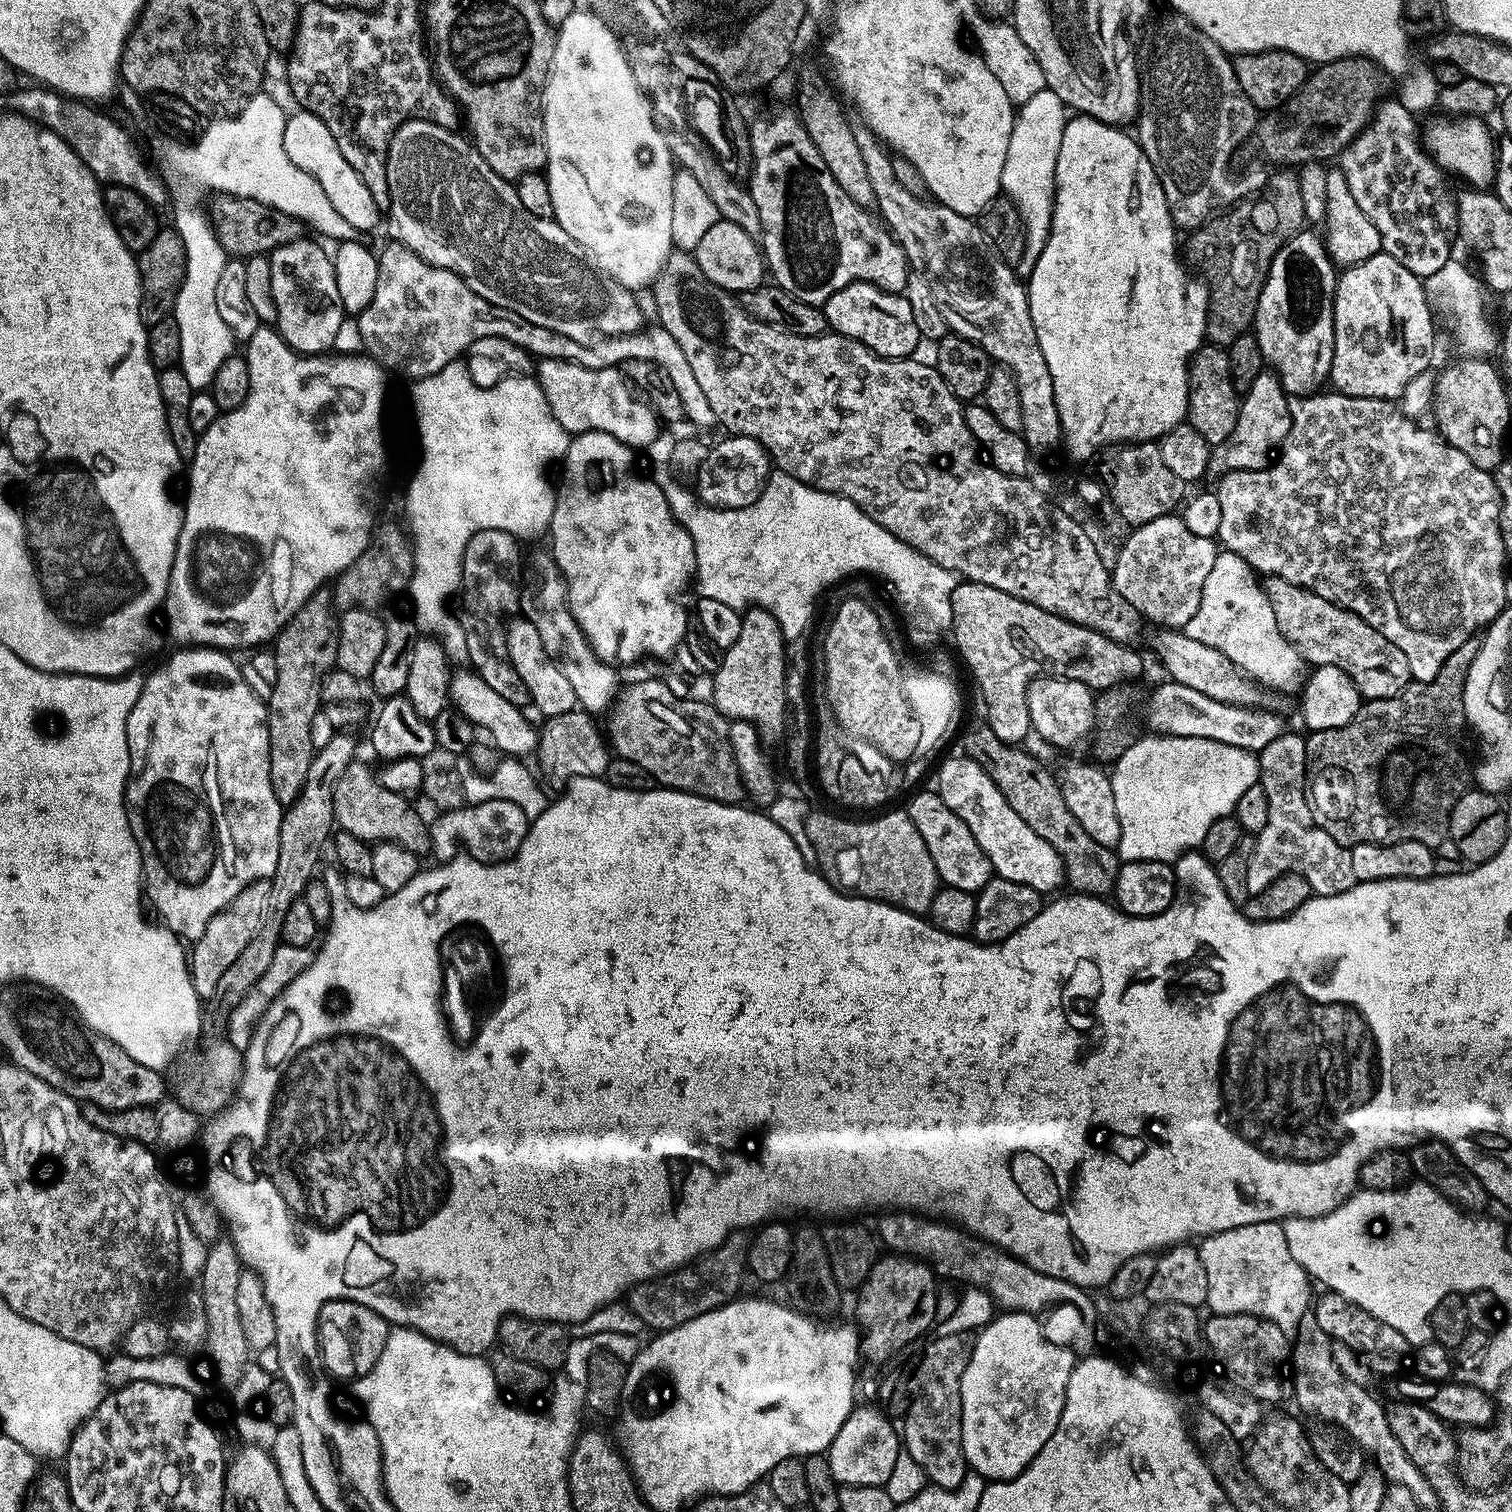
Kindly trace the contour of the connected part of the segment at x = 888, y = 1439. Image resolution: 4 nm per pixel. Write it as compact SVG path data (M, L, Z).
M853 1407L851 1414L842 1422L842 1430L834 1438L827 1450L828 1465L837 1484L850 1488L874 1486L883 1488L894 1471L894 1462L898 1462L902 1451L902 1440L898 1428L884 1415L879 1407Z

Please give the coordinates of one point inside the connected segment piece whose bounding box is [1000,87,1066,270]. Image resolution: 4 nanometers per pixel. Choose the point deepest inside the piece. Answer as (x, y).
(1029, 179)

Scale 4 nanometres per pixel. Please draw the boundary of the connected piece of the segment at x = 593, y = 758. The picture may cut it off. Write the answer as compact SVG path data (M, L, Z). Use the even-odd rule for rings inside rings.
M575 708L566 714L549 717L544 726L541 725L538 739L536 759L541 768L552 778L567 782L578 777L603 777L608 768L610 750L602 740L589 713Z

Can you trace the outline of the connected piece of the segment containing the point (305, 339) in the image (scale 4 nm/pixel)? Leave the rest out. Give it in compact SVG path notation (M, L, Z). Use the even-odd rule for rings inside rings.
M311 238L278 246L268 256L270 290L274 290L276 318L274 327L295 352L305 356L327 353L340 336L346 313L338 298L338 282L334 282L334 266L329 249L315 244Z

